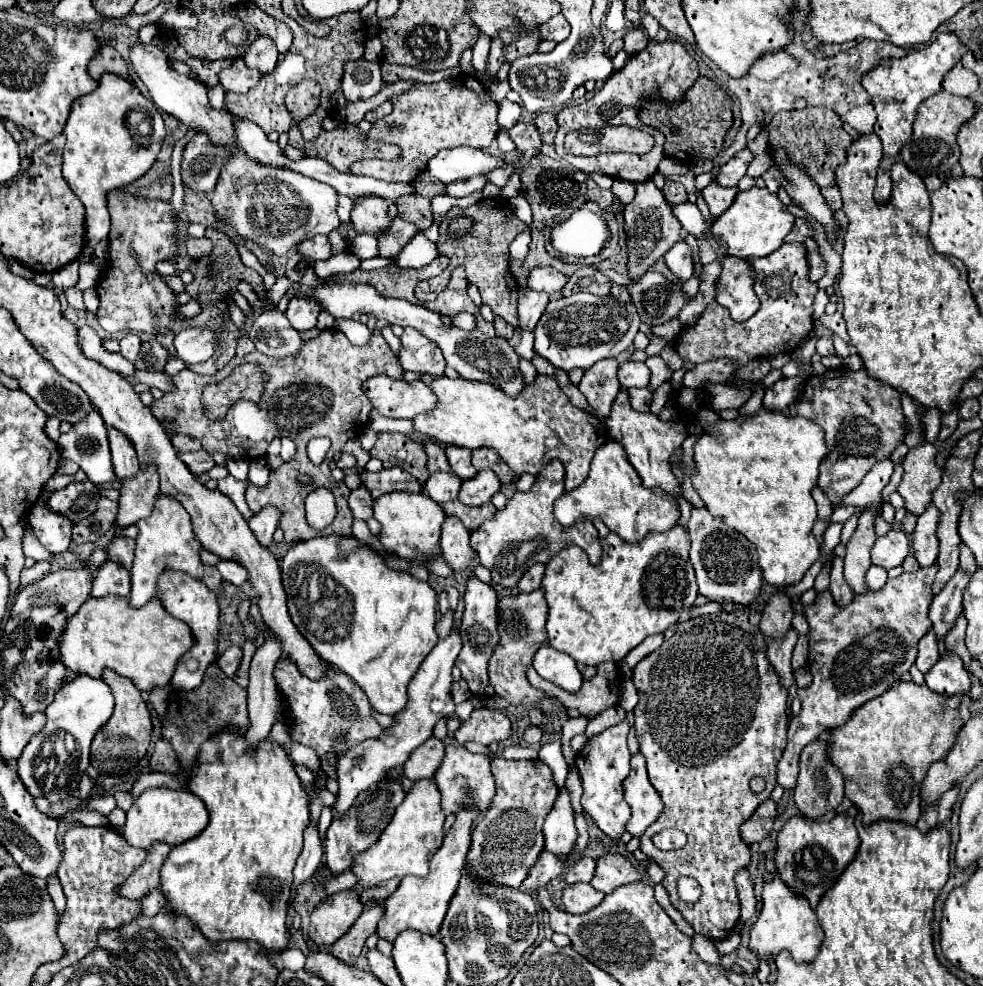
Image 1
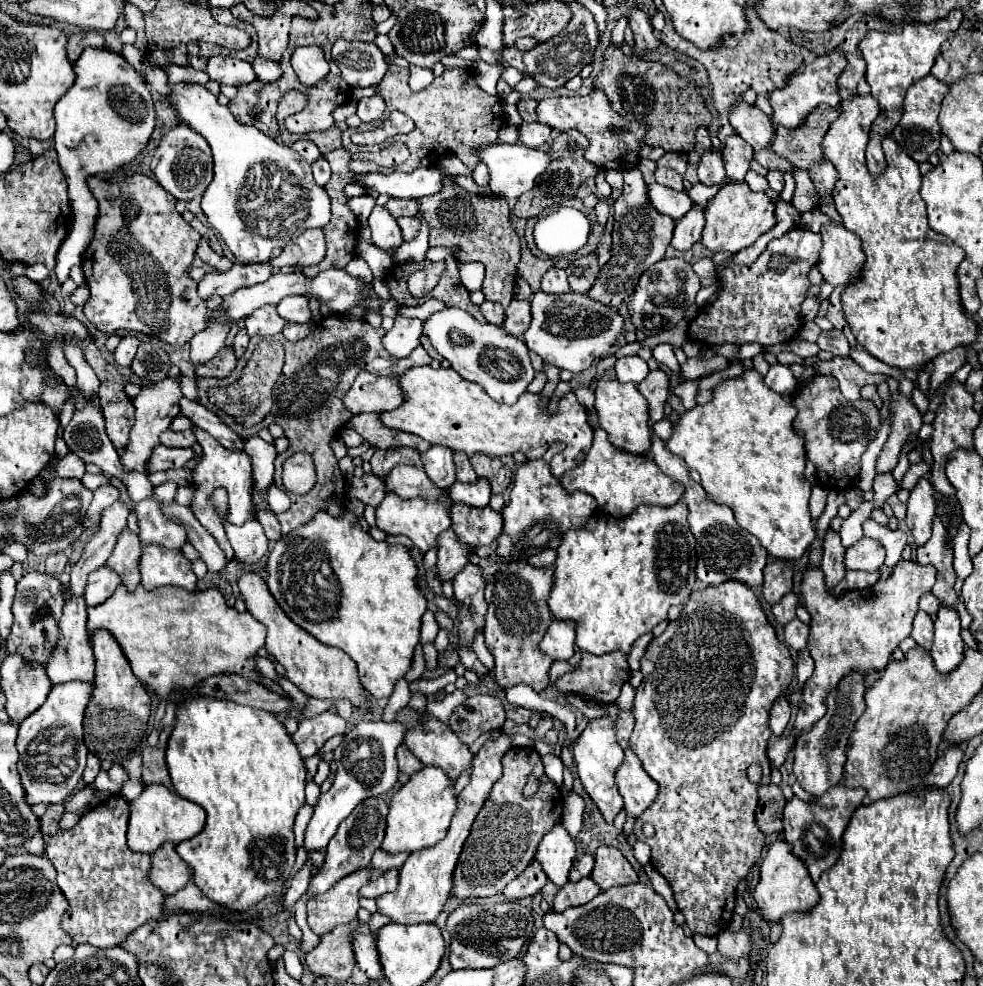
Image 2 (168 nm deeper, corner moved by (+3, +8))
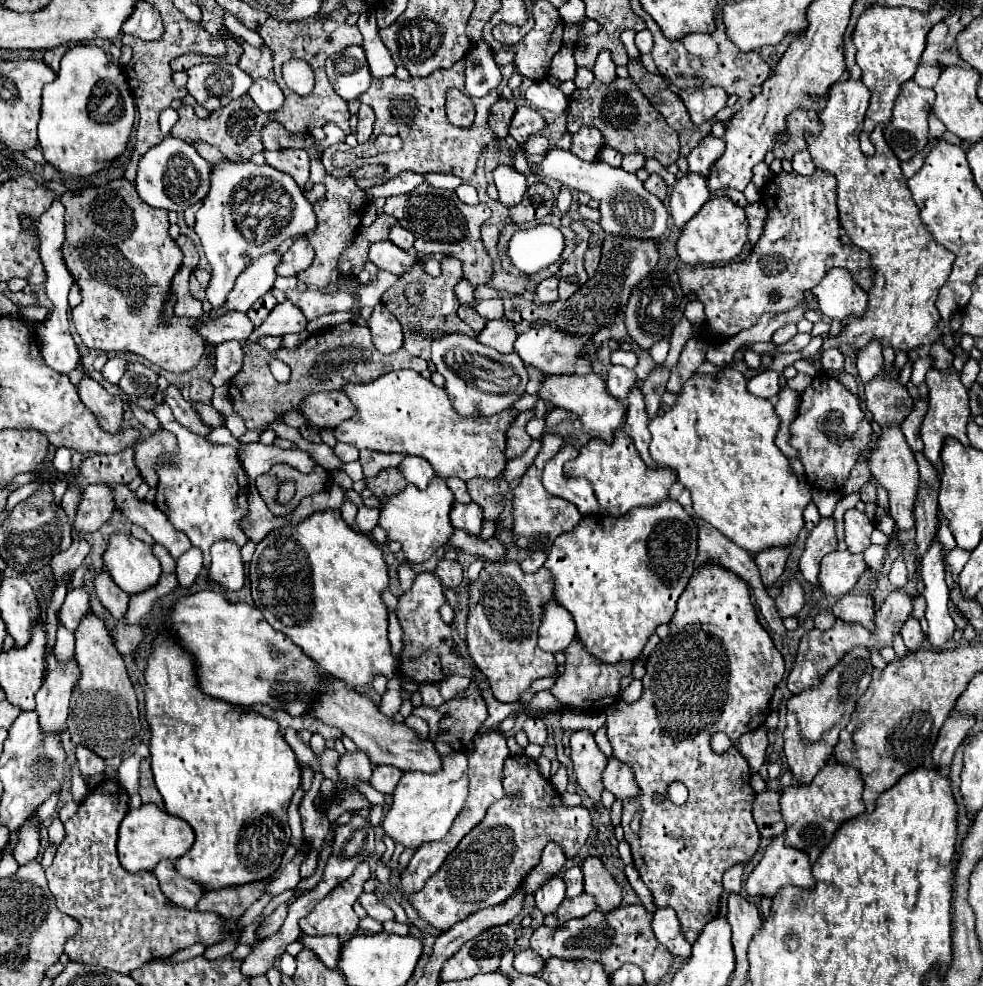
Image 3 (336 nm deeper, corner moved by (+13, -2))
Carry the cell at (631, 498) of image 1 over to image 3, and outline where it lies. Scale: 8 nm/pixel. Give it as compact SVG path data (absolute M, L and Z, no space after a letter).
M623 431L615 433L615 441L611 445L591 439L581 447L579 457L569 461L565 467L571 467L571 477L585 477L593 485L601 511L611 517L621 517L631 507L655 507L657 503L663 503L669 497L669 487L677 481L675 471L669 467L661 467L659 471L647 469L639 451L635 451L635 445Z

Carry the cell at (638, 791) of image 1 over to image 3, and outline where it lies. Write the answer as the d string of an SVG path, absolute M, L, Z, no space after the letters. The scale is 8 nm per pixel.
M615 757L609 759L609 765L603 771L603 785L621 801L635 799L639 795L639 787L631 775L631 769L625 763L619 763Z

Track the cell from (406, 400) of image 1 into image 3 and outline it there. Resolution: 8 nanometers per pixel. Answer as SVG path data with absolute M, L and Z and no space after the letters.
M321 391L305 399L301 413L309 419L311 425L333 429L343 421L351 419L357 413L357 409L351 403L351 399L343 395L343 391Z

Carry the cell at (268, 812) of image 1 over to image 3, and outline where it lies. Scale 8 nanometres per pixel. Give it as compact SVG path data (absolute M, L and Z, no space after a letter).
M157 633L155 637L155 645L153 651L147 659L147 669L145 669L145 681L147 681L147 691L145 691L145 717L149 721L151 727L151 769L155 775L155 785L159 787L159 793L165 801L165 809L167 813L185 819L193 831L195 831L195 843L193 847L175 861L175 869L183 875L183 877L191 877L197 885L203 887L203 891L211 891L211 889L223 889L223 887L235 887L235 885L245 885L245 883L253 883L253 881L265 881L269 879L281 865L281 857L289 847L289 839L291 839L291 829L287 823L287 807L291 803L293 793L297 791L299 783L301 783L301 769L299 763L295 759L295 753L291 751L291 747L285 743L283 735L279 733L279 725L273 719L255 715L255 713L241 713L239 709L231 707L229 703L223 703L219 699L211 699L207 695L203 695L195 683L195 671L193 671L193 659L179 647L175 645L175 641L167 635L167 633Z

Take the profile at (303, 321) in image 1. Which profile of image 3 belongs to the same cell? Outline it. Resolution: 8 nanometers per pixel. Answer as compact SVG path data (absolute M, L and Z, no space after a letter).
M283 301L283 303L277 303L273 307L269 317L253 331L249 340L255 341L259 337L265 337L265 335L283 337L289 333L303 333L305 329L307 329L307 319L301 313L301 309L295 307L291 301Z

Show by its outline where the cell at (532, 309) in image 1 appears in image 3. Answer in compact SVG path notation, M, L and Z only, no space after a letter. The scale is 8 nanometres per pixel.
M493 319L493 321L487 321L485 329L479 333L477 341L487 345L487 347L493 347L497 349L499 353L511 353L513 351L513 343L517 339L517 329L515 329L515 323L511 319Z

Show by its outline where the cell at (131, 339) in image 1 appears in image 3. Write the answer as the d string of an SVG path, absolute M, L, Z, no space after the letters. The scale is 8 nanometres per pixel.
M111 357L111 359L105 363L103 371L101 371L103 379L107 379L107 381L109 381L109 383L113 383L113 385L117 385L117 383L119 383L119 379L123 377L125 365L127 365L127 361L125 361L123 357Z

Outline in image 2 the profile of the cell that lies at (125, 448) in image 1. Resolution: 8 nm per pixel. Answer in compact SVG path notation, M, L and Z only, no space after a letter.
M103 381L99 387L99 399L103 407L103 419L107 425L107 435L119 453L125 451L129 443L129 431L135 423L133 401L125 395L123 383Z

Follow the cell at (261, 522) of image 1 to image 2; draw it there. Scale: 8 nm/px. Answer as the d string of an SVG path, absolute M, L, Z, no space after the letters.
M257 519L247 521L243 525L225 523L225 533L235 551L235 561L243 569L251 569L269 551L269 541Z

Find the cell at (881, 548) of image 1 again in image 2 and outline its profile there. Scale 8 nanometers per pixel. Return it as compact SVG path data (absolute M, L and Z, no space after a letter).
M863 537L845 551L843 565L853 571L877 571L885 561L885 549L879 541Z

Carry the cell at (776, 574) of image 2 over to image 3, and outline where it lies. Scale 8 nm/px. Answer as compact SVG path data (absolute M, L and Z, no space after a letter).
M763 551L763 555L755 557L755 563L761 573L761 581L765 587L771 587L781 573L785 571L785 561L787 561L789 551Z

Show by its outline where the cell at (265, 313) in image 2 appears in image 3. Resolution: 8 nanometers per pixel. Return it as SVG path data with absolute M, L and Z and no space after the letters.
M237 313L235 315L223 315L223 319L215 319L215 321L207 321L205 315L201 317L201 325L199 325L199 333L201 337L205 337L207 341L219 345L223 341L235 339L235 341L245 341L249 339L249 335L253 333L253 323L247 317L247 313Z

